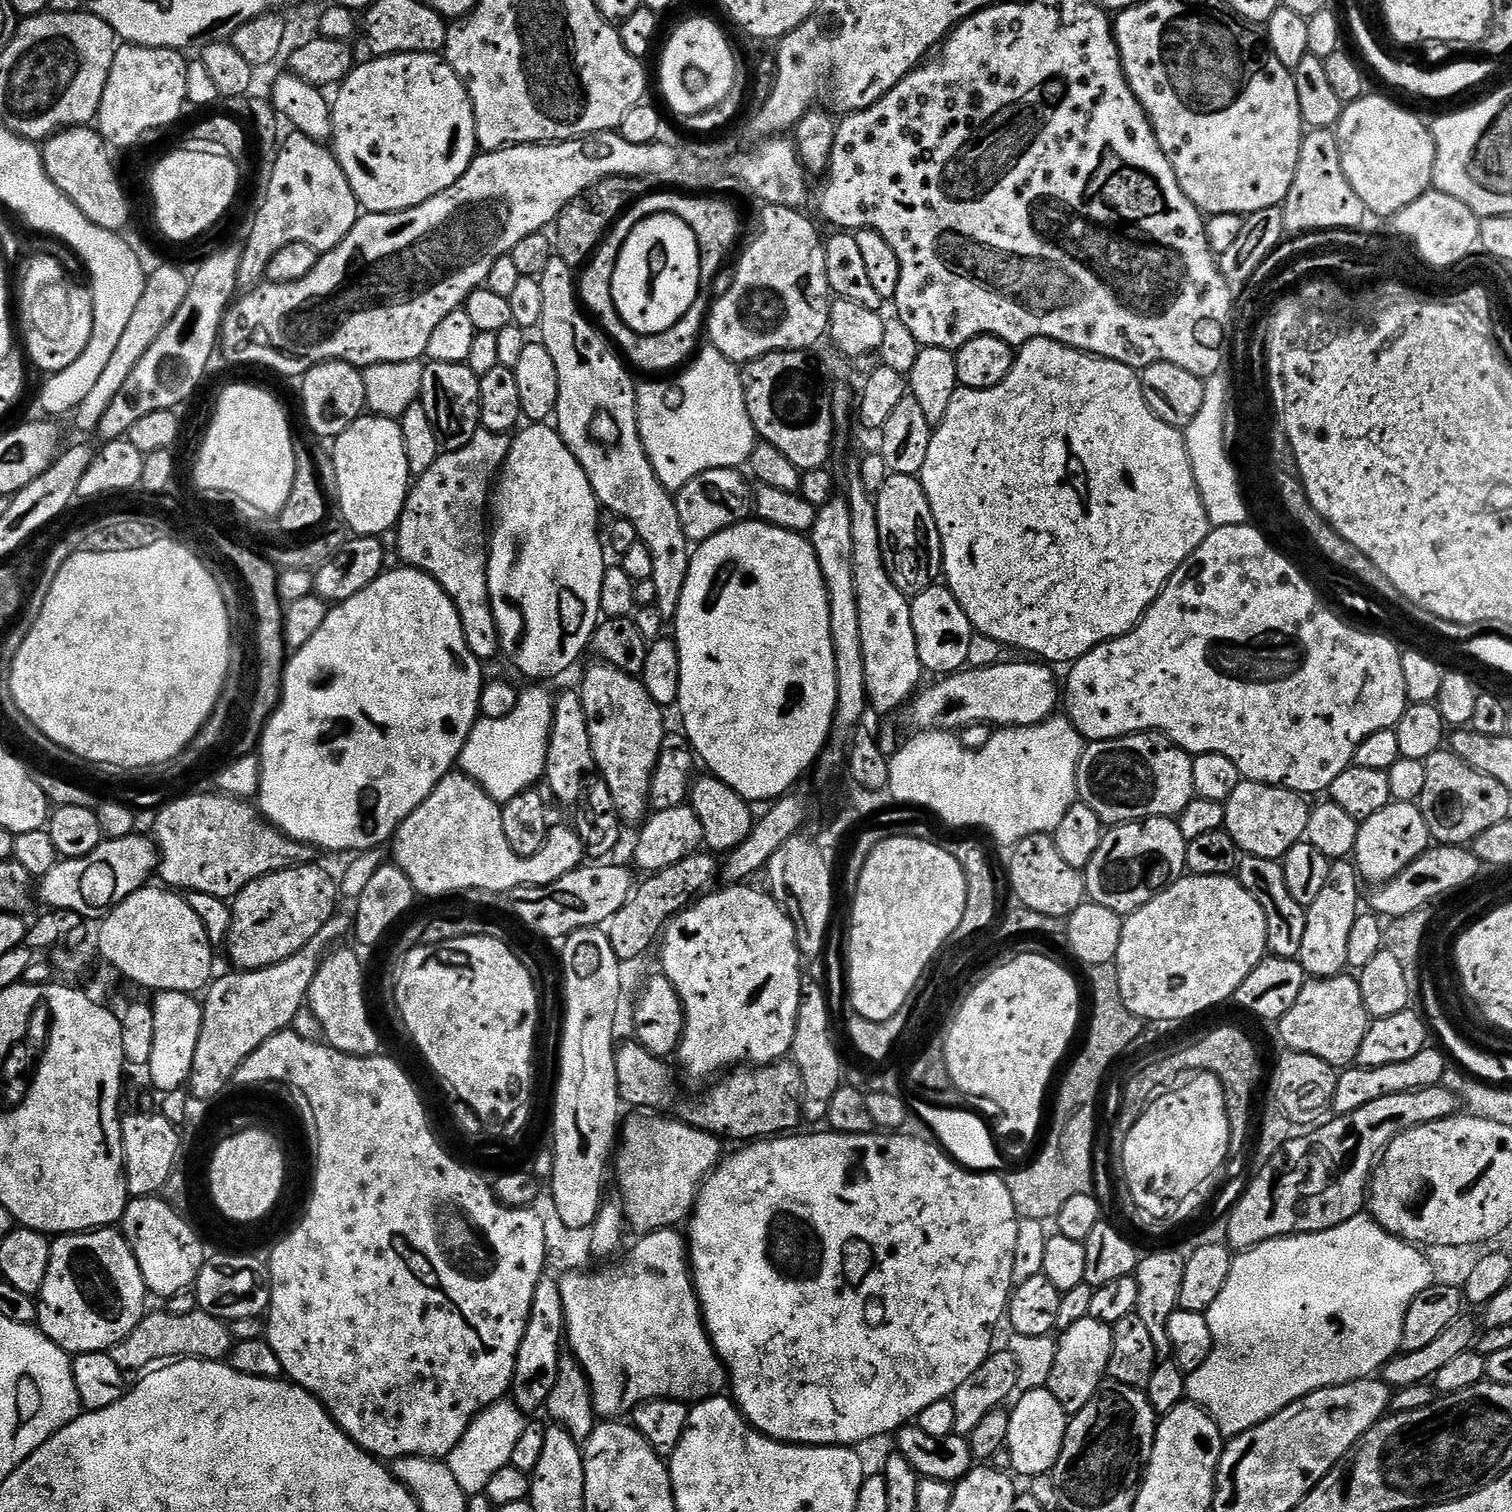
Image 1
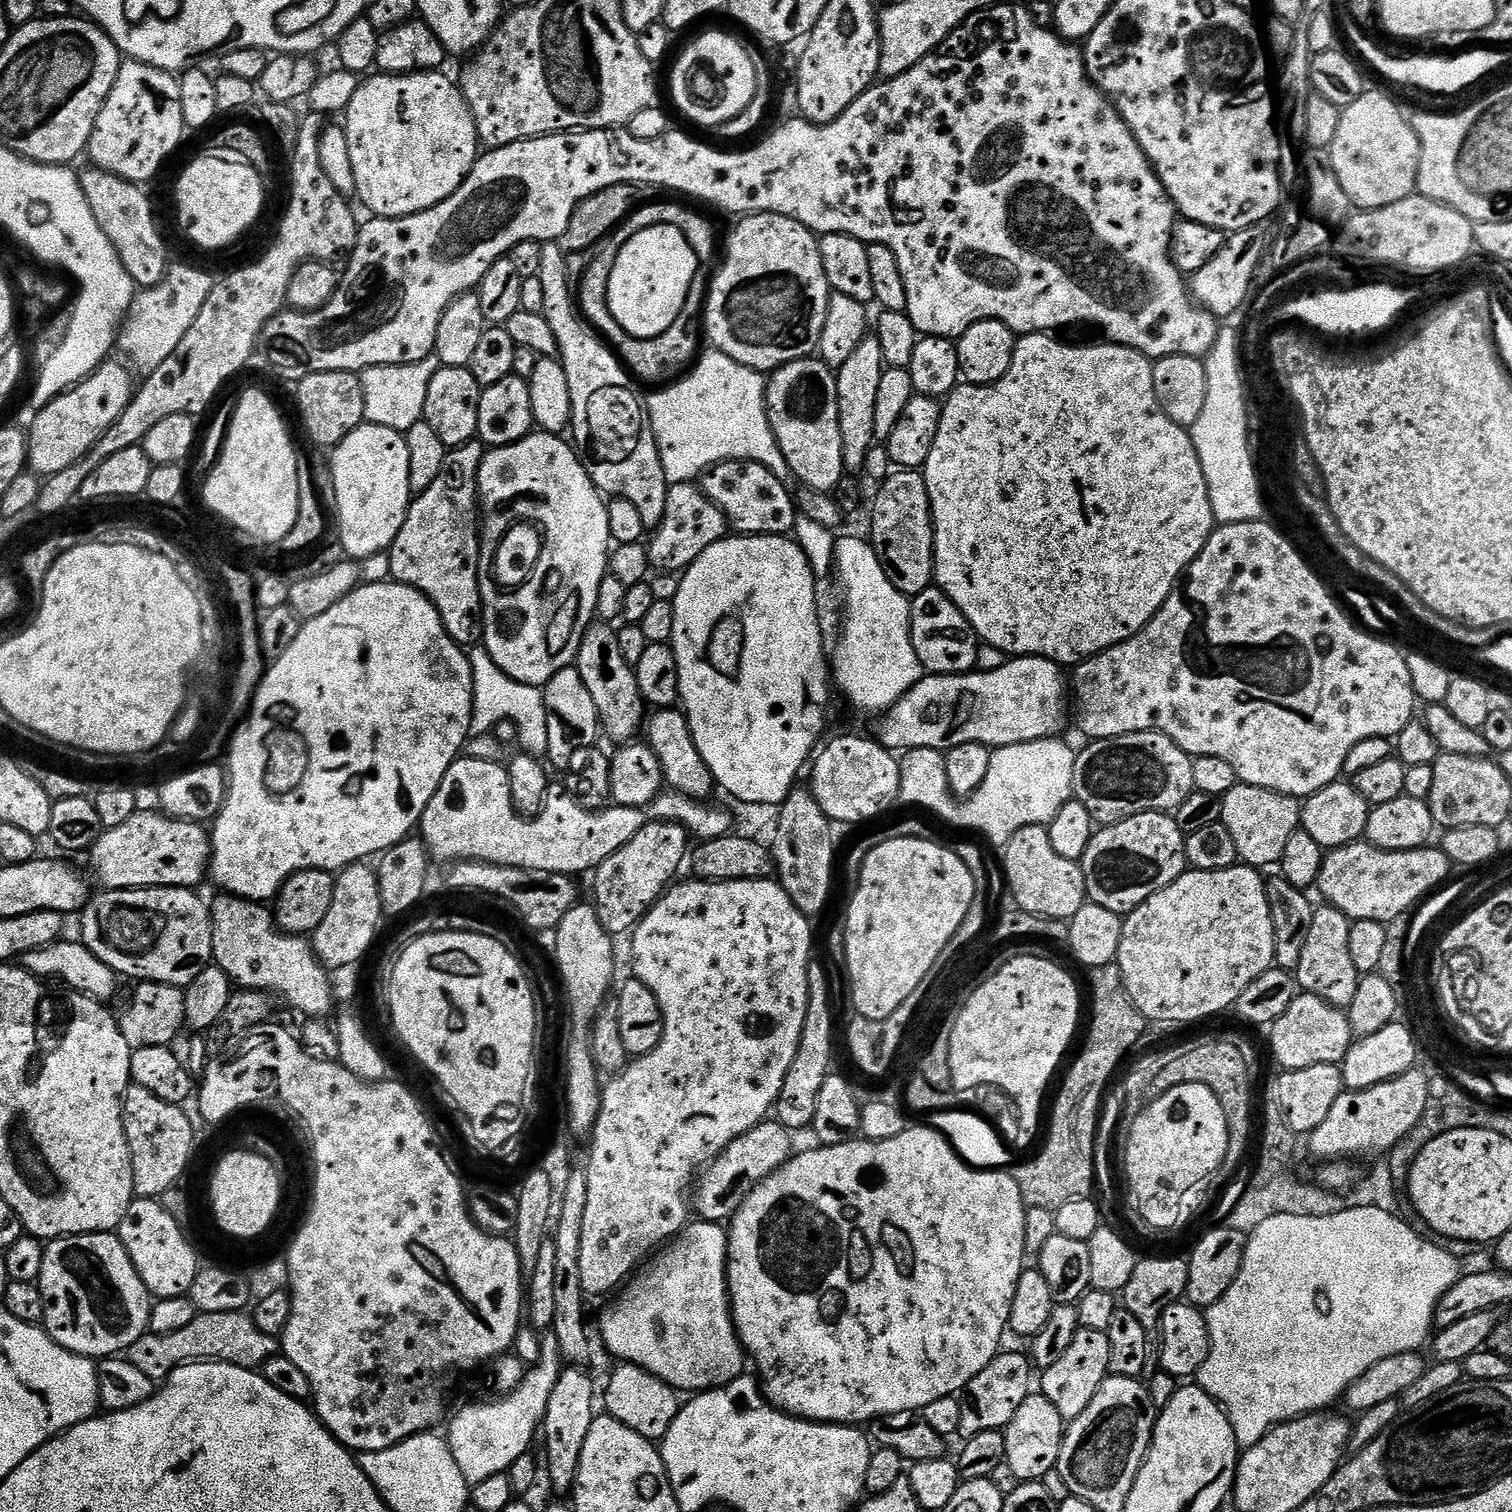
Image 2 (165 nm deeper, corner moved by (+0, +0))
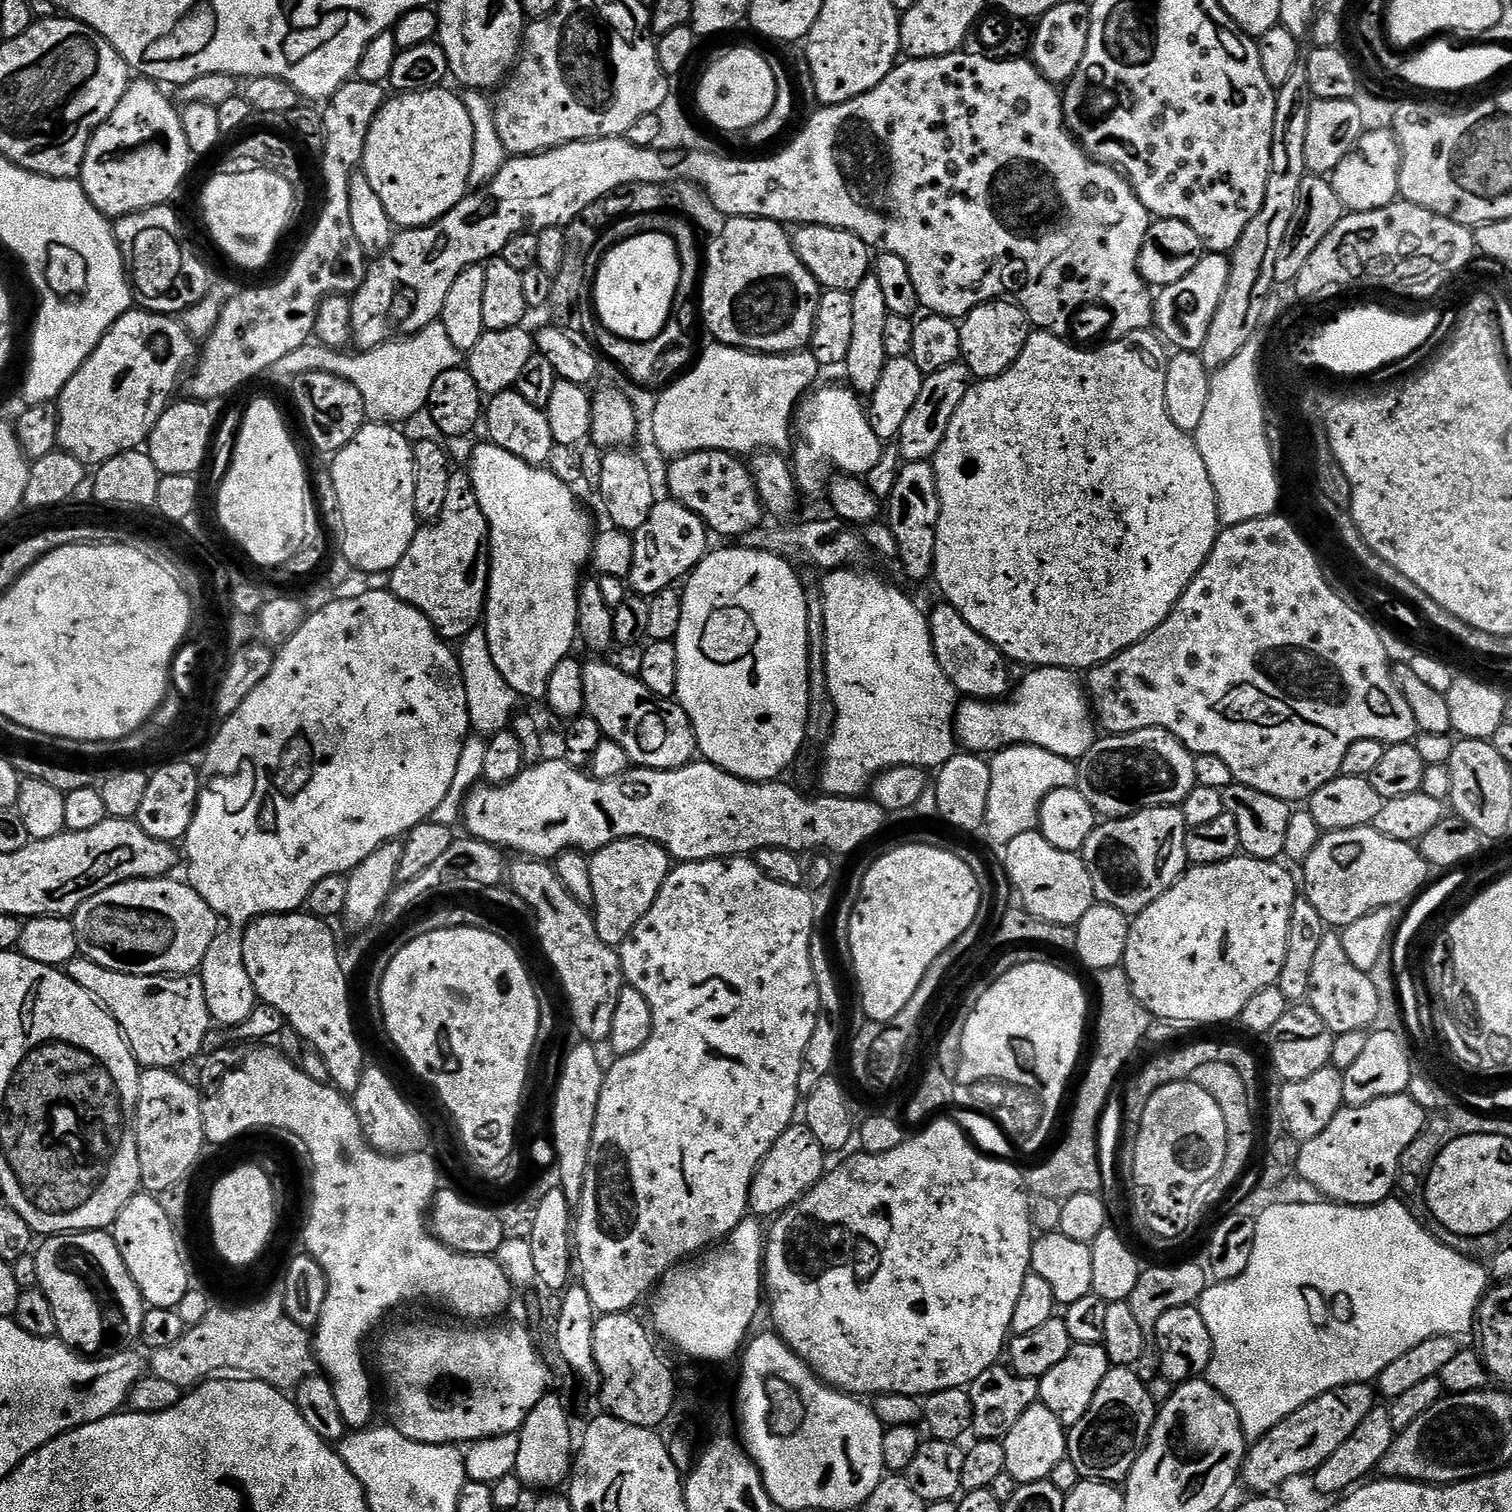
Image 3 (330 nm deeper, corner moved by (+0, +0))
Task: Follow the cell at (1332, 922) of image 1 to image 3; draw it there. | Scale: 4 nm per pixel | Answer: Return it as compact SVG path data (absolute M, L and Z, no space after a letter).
M1328 930L1324 933L1322 946L1318 946L1318 955L1314 957L1314 970L1310 970L1310 982L1312 986L1307 995L1310 1006L1336 1036L1368 1030L1373 1027L1372 1023L1377 1023L1380 1015L1378 990L1374 990L1371 975L1358 970L1358 966L1350 962L1335 931Z

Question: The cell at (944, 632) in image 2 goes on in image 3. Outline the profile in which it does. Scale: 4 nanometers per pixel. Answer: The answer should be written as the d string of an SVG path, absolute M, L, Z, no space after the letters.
M940 602L940 605L930 612L928 626L932 630L932 645L938 662L956 687L957 693L977 700L995 700L1009 695L1009 661L1000 649L973 630L956 608L947 602Z

